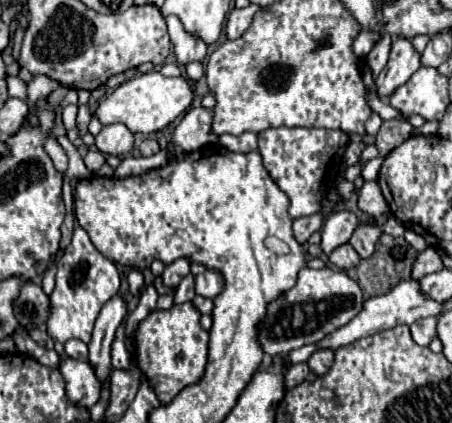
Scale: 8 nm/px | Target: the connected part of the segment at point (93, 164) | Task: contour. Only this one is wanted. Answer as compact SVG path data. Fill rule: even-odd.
M92 149L92 151L88 151L88 155L84 157L84 163L86 163L86 167L88 167L90 171L98 171L98 169L104 165L104 155L102 155L100 151Z

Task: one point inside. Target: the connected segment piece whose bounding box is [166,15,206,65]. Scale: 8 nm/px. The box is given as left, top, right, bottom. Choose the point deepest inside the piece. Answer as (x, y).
(187, 48)

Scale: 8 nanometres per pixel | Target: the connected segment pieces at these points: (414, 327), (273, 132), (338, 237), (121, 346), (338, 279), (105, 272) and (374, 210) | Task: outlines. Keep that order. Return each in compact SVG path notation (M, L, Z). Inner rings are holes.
M424 317L420 321L414 321L410 325L412 339L418 345L430 345L430 341L436 337L436 317Z
M272 127L266 129L258 135L258 151L262 155L262 163L266 167L266 171L270 173L270 177L274 179L274 183L288 195L290 199L290 207L288 213L290 217L304 217L304 215L314 215L322 211L322 201L326 199L324 195L328 193L332 179L330 175L334 175L336 167L342 163L342 153L348 147L350 137L344 131L330 131L330 129L306 129L306 127Z
M334 211L330 217L324 219L324 225L320 229L320 249L322 253L330 255L336 247L348 243L352 231L356 229L360 221L350 211Z
M124 323L120 325L120 329L116 331L116 337L112 341L112 347L110 347L110 353L112 353L112 367L114 369L130 369L130 351L126 349L126 329L124 329Z
M330 267L300 269L298 281L292 289L284 291L276 301L268 303L266 317L258 325L258 343L266 355L286 355L308 343L320 341L324 335L346 325L362 309L362 289L344 271Z
M82 227L74 229L72 243L66 247L58 263L56 287L50 293L50 311L46 321L48 335L60 343L66 343L72 337L90 343L92 325L104 303L118 293L118 287L120 287L120 275L114 263L92 245L88 233Z
M364 181L364 185L358 191L358 207L372 217L380 217L382 213L390 211L376 181Z

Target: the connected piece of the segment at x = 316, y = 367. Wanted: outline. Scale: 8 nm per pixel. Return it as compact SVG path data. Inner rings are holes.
M320 349L308 359L308 367L316 375L324 375L334 363L334 353L330 349Z

